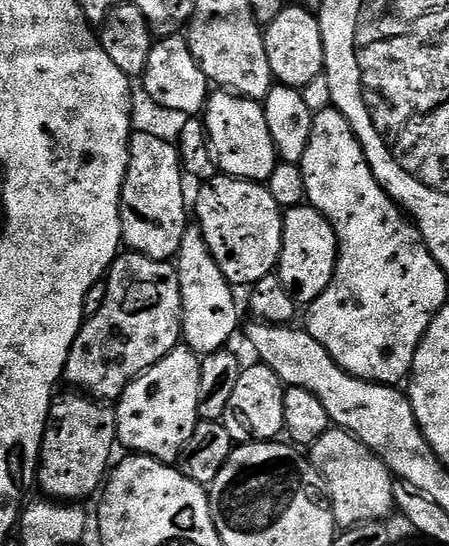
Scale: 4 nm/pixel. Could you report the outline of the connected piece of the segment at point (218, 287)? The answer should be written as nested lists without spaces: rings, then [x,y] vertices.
[[[189,225],[182,236],[176,271],[182,292],[182,338],[188,349],[201,356],[225,349],[240,326],[240,310],[232,295],[233,287],[222,276],[222,268],[208,250],[199,225]]]

